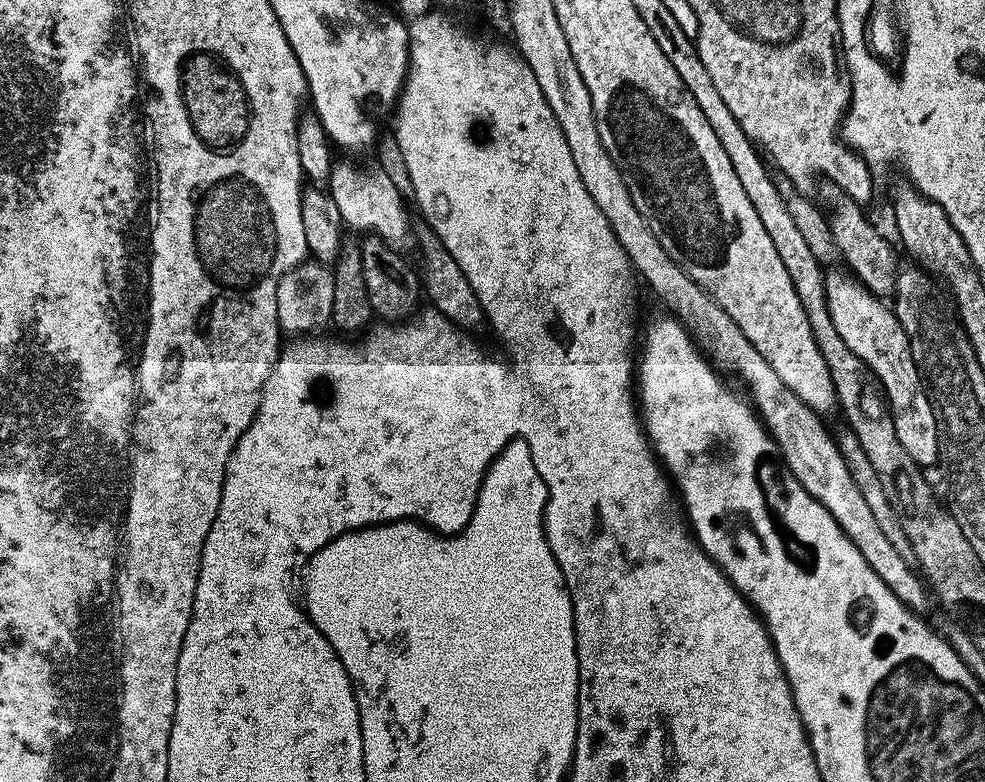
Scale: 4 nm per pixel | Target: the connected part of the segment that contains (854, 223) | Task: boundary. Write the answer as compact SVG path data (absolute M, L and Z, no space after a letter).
M828 182L825 185L820 196L830 207L836 208L830 212L830 223L843 261L852 260L848 268L856 264L851 271L860 270L856 278L860 283L868 280L865 286L872 284L871 291L876 296L883 300L893 297L896 293L897 278L902 271L897 250L892 248L891 242L886 237L880 236L879 230L868 221L868 216L864 213L867 211L861 205L854 203L837 184Z

